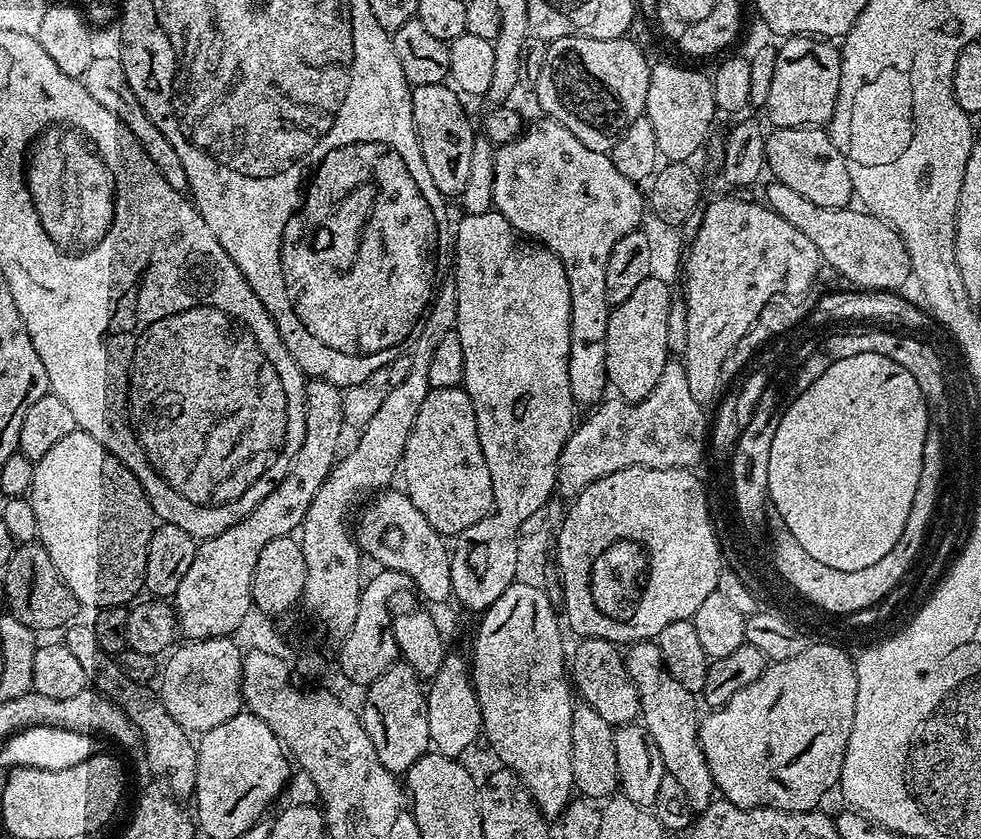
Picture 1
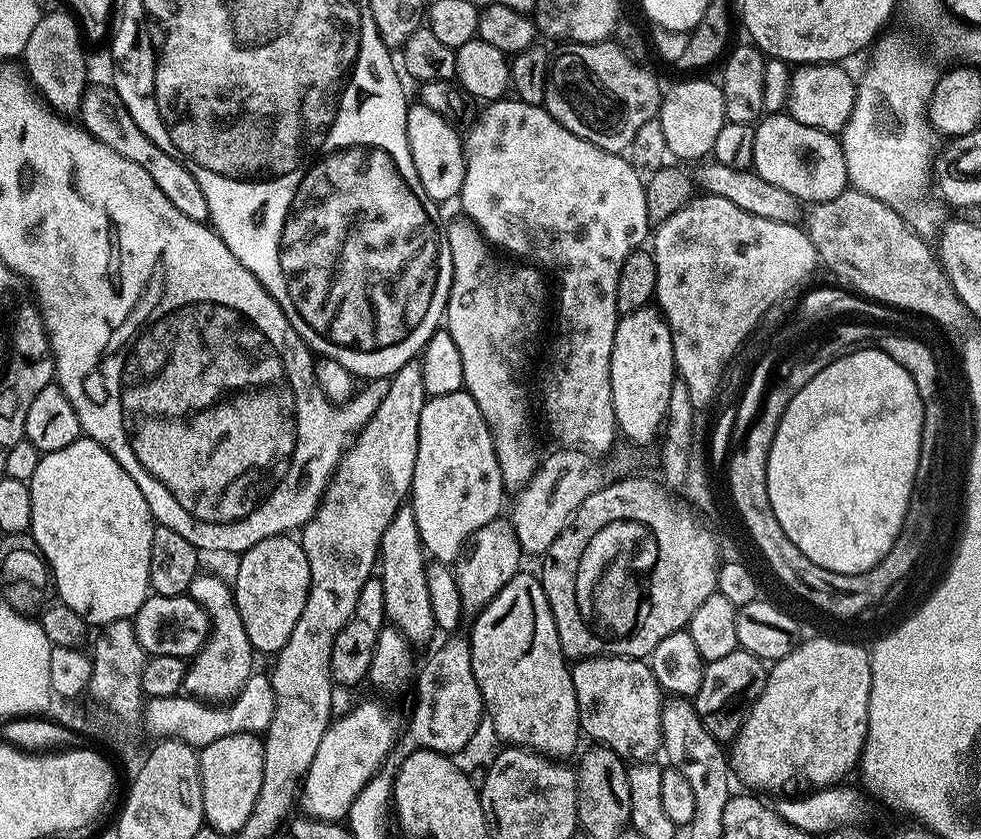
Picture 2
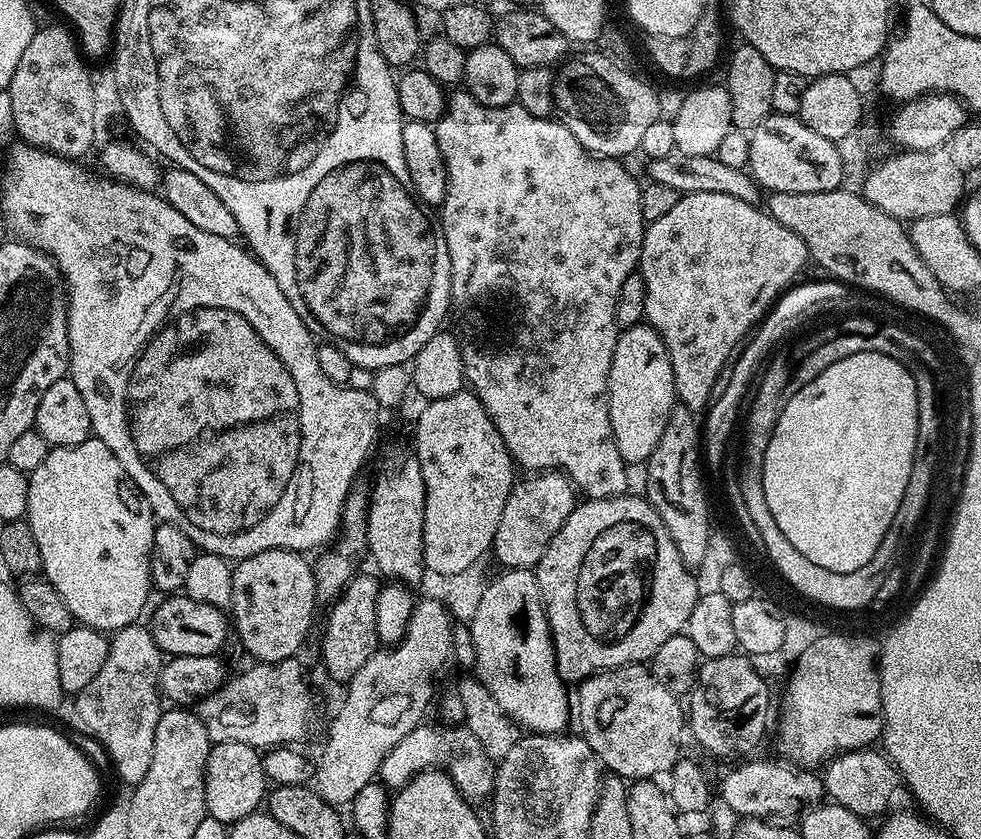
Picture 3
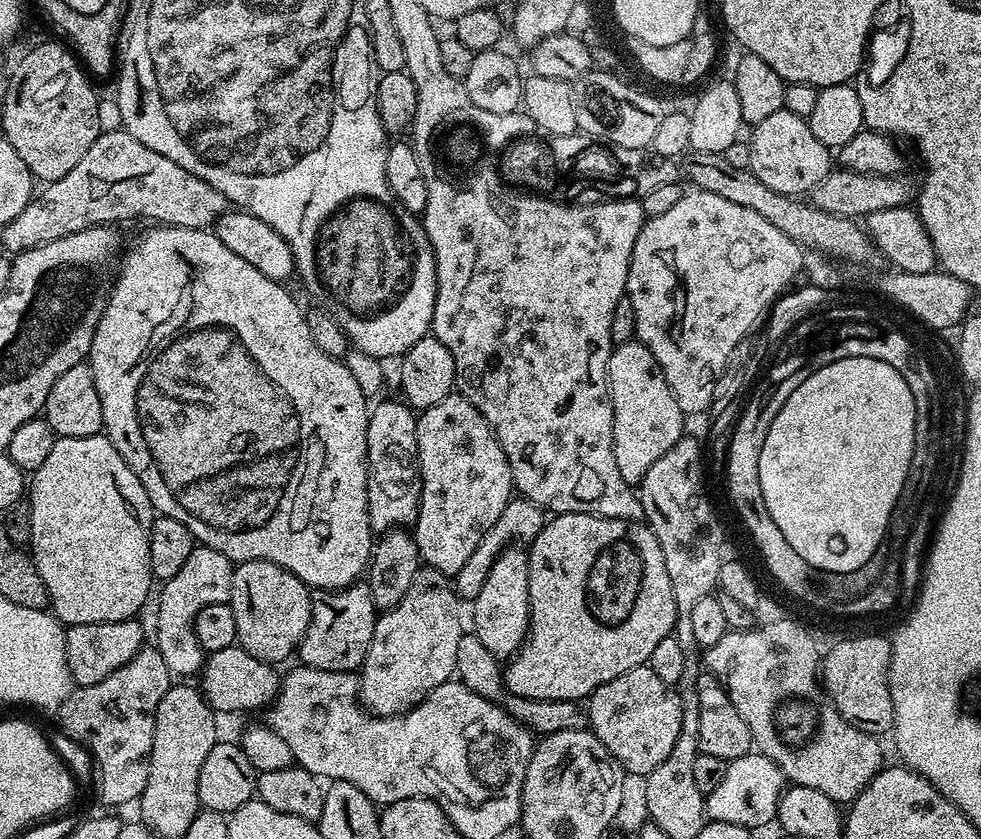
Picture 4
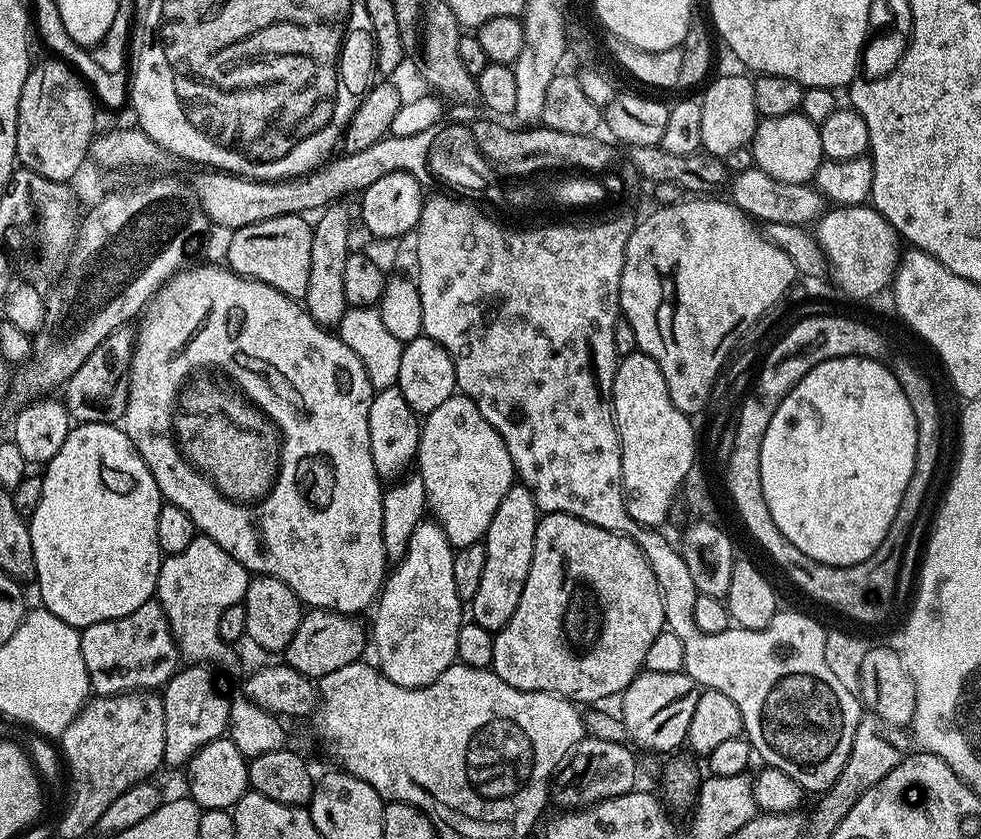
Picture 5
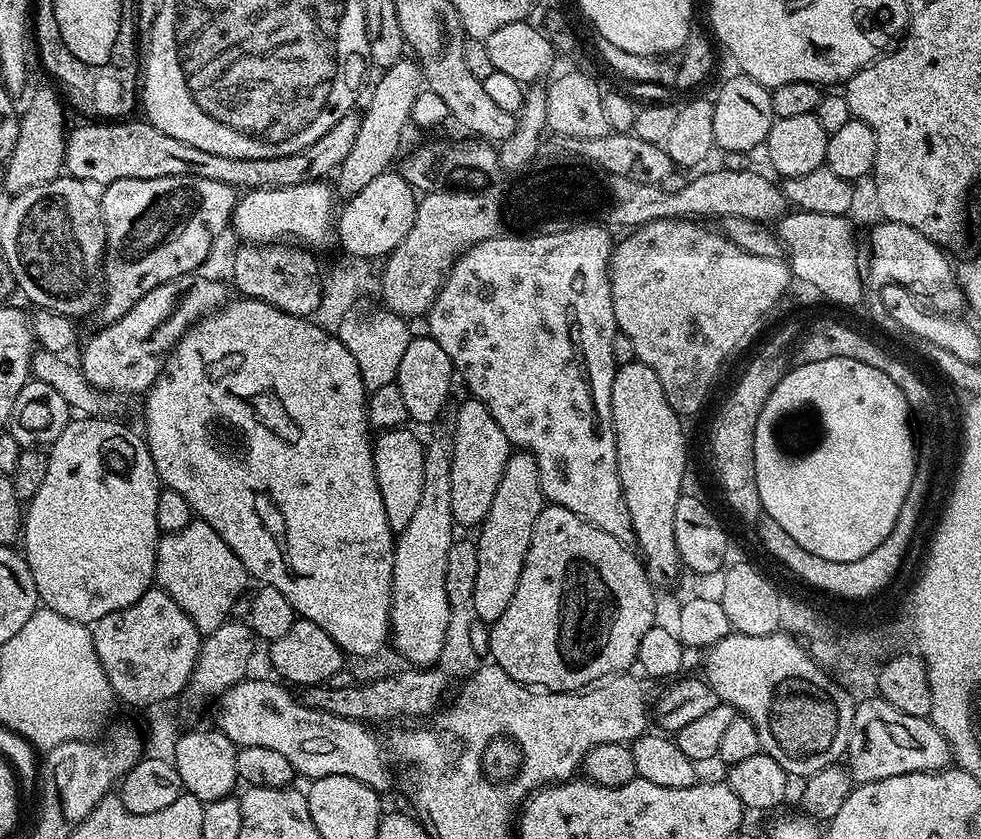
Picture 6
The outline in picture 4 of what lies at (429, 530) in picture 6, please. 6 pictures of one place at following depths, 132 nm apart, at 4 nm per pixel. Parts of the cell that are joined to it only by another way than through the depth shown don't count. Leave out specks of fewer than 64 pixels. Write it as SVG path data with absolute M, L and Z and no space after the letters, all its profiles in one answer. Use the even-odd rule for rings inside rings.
M421 571L414 578L410 590L406 590L406 598L398 602L398 606L381 611L376 617L374 638L370 642L370 650L364 659L364 667L359 673L360 702L373 716L401 716L409 712L416 704L421 704L425 696L453 679L458 658L458 642L462 635L460 629L461 601L449 577L441 572Z

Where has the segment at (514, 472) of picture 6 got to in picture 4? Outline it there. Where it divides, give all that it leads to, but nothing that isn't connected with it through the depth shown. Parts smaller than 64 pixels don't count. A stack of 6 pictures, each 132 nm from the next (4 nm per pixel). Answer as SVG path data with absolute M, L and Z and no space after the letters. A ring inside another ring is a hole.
M509 546L490 566L482 590L471 601L474 635L497 658L511 658L516 655L528 634L528 554L520 546Z

